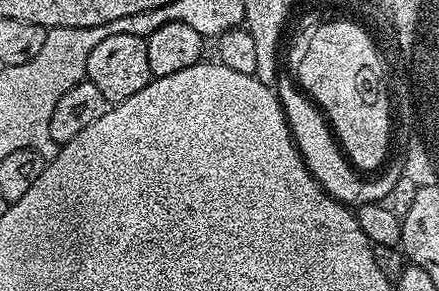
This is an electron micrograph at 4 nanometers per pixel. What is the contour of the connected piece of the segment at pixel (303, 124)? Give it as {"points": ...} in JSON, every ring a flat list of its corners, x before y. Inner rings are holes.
{"points":[[286,69,279,70,276,94,282,104,282,112,286,114,289,134,293,135,294,143,306,162,306,167,314,176,314,180,339,203,377,203,382,200,384,193,388,193,388,189,392,189,392,185,396,185,396,181,403,178,402,161,396,161,394,169,369,171,362,168,357,159,354,159,354,155,344,149,342,142,334,136,335,129,320,109,320,100,314,95,306,95,306,87,302,85,297,74]]}

